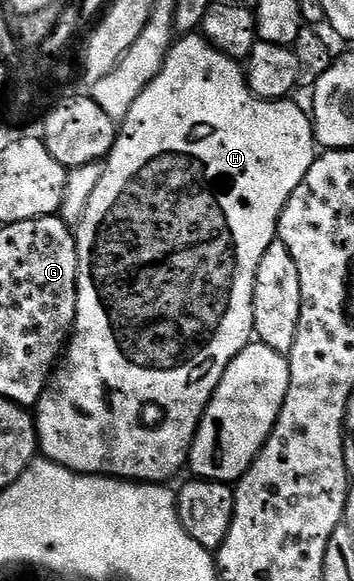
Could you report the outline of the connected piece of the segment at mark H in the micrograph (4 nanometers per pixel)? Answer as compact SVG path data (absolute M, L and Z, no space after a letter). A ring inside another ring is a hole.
M201 33L179 37L170 47L162 65L162 71L140 92L136 104L121 119L118 139L109 158L105 159L106 171L88 200L88 208L76 226L78 239L78 303L74 333L68 349L46 387L36 407L38 444L41 453L49 461L60 464L75 474L109 476L119 480L143 484L166 484L181 472L190 457L190 446L202 414L212 400L228 364L249 346L254 333L254 285L256 272L264 252L278 238L278 218L285 208L290 194L304 180L308 168L316 157L314 124L294 100L267 100L258 98L246 82L246 71L234 59L212 48Z

